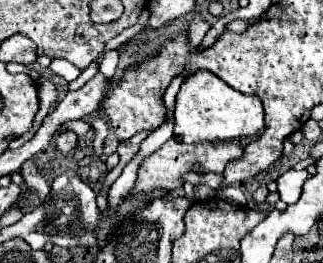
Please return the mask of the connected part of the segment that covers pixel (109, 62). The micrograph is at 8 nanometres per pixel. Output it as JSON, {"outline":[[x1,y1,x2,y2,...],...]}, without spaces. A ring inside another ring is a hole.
{"outline":[[110,50,100,64,100,74,106,74,108,80,114,80,116,66,118,66,118,54,116,54,116,50]]}

